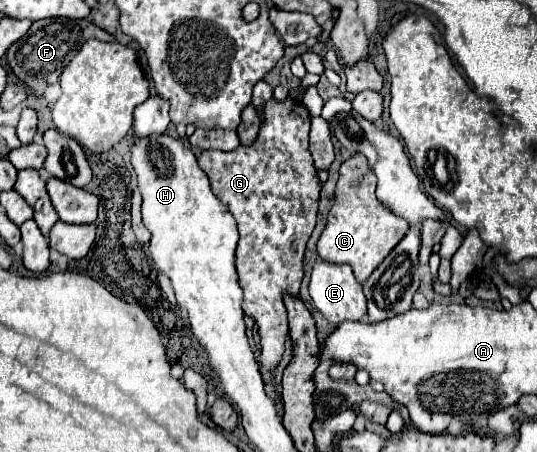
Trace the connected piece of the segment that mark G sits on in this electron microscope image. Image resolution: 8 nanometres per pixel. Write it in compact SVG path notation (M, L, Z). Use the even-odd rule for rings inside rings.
M286 98L284 102L270 100L266 102L262 126L252 146L238 146L232 152L206 150L198 158L200 168L210 178L214 196L218 196L222 204L228 204L228 210L234 216L238 232L240 232L238 250L236 250L236 270L238 270L238 278L244 290L242 310L246 316L252 316L258 324L258 332L262 340L260 368L262 368L262 376L266 382L266 392L270 394L274 402L278 400L274 398L274 388L270 386L272 370L280 362L280 356L284 352L284 340L288 334L288 320L286 320L282 294L290 292L298 296L302 274L304 274L302 256L304 256L306 242L316 224L316 210L318 210L318 196L320 196L320 182L316 178L312 154L308 150L308 134L310 134L310 114L302 102L294 98Z

